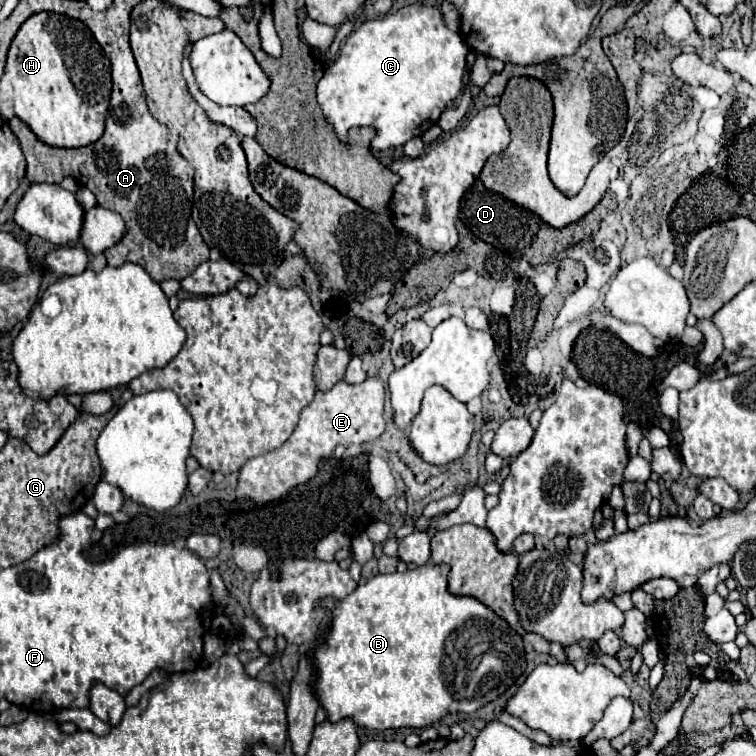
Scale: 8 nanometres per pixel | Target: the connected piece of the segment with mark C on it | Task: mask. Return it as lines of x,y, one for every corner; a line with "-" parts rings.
422,3
406,5
382,19
362,23
354,33
348,35
348,39
340,47
340,55
326,67
324,77
318,81
318,103
338,139
342,139
350,127
368,125
376,129
372,149
384,151
404,145
412,137
422,135
426,129
430,129
438,121
446,105
462,93
466,53
468,47
458,33
446,27
444,17
436,7

